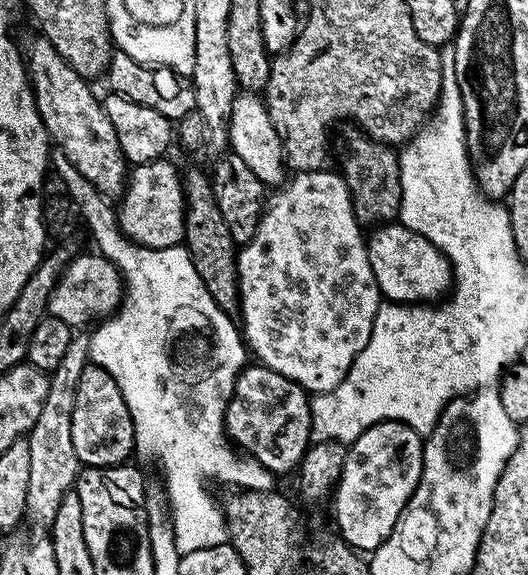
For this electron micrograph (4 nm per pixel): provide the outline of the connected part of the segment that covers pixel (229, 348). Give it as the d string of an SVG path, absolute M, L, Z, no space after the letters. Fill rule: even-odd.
M53 147L50 152L50 168L58 178L62 178L62 182L66 182L66 190L68 197L71 198L73 205L84 215L84 220L88 223L88 228L92 231L92 236L96 239L99 255L105 256L107 260L120 271L122 277L122 303L115 312L111 313L103 322L95 325L96 333L88 336L88 358L95 367L106 370L110 374L110 378L114 378L114 382L118 386L118 390L122 390L122 398L126 402L126 406L130 410L130 418L132 425L136 431L135 447L138 452L144 456L153 456L160 463L160 472L164 475L162 479L162 487L165 496L168 497L168 511L172 518L172 530L174 532L174 542L178 546L181 554L185 552L193 552L194 550L206 550L207 547L218 546L228 540L228 525L224 522L224 513L219 503L212 501L212 496L208 493L208 488L204 485L204 480L225 480L228 484L236 484L237 489L251 490L253 492L263 492L269 487L268 484L274 480L273 473L265 472L261 464L251 458L245 458L238 454L237 449L230 443L224 431L224 419L226 418L226 410L230 398L234 394L234 386L240 373L246 367L244 361L244 352L246 356L246 341L242 335L241 329L238 327L237 321L227 316L225 309L210 294L210 290L206 290L206 286L202 282L202 278L198 274L198 270L194 270L194 262L190 258L187 247L177 246L174 248L142 248L124 235L118 223L118 212L115 207L112 208L109 201L100 193L95 186L86 178L82 178L82 174L78 174L78 170L74 166L74 162L70 162L70 158L66 158L66 154L62 149Z

